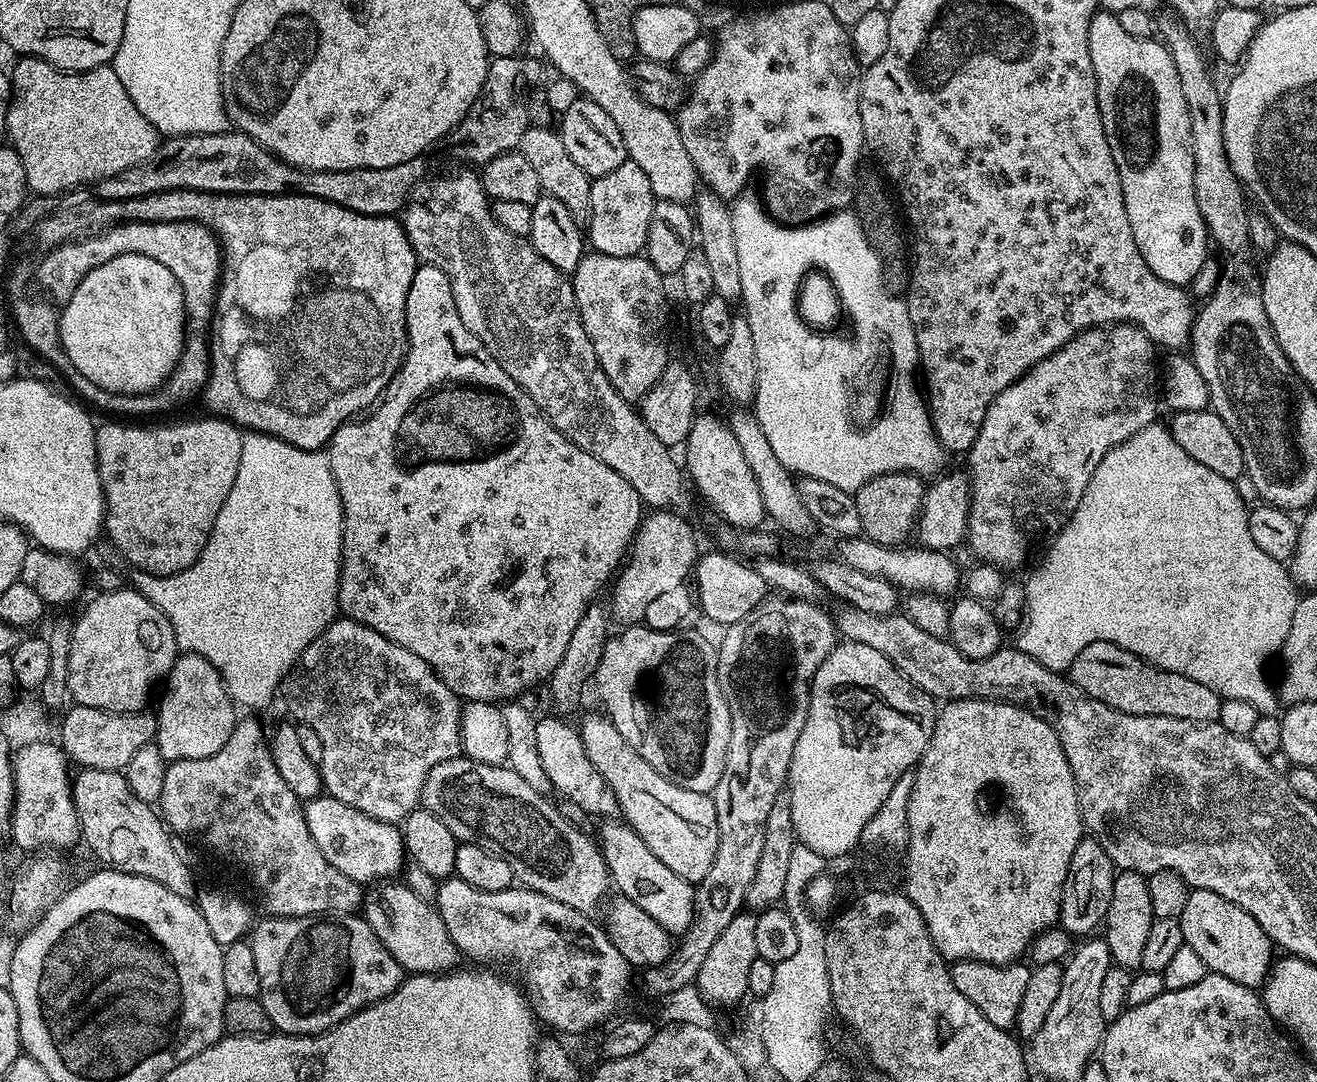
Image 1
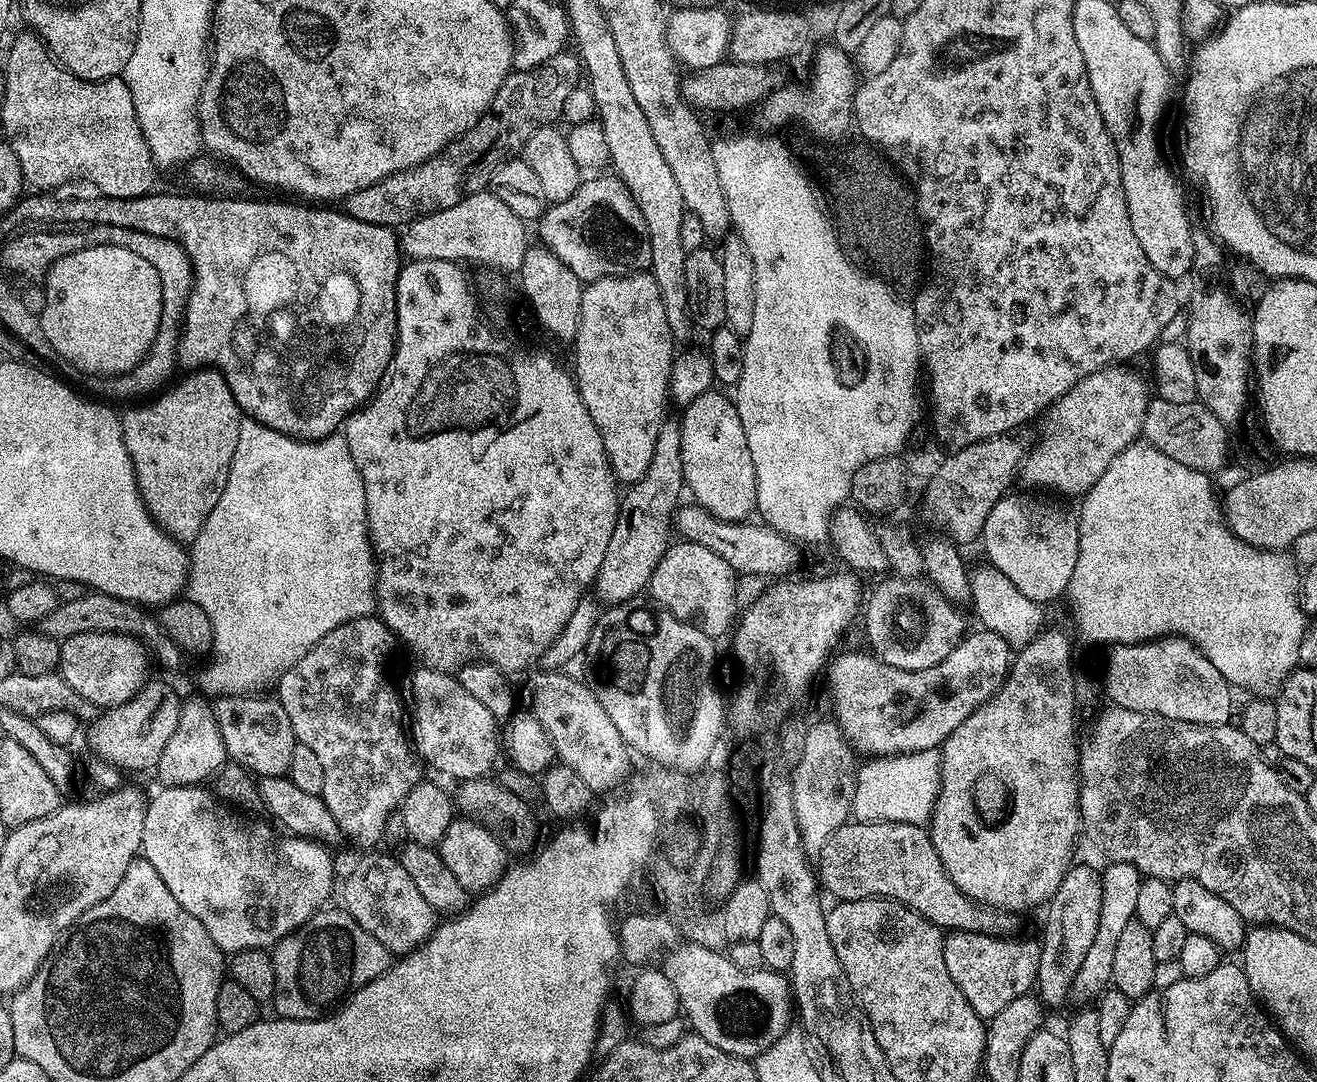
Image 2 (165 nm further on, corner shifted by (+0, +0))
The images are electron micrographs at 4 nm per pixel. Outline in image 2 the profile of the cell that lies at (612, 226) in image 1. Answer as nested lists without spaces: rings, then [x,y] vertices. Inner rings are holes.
[[[608,174],[593,175],[596,176],[593,180],[585,179],[578,191],[570,194],[570,198],[551,205],[538,221],[543,243],[551,248],[563,264],[574,270],[581,282],[601,280],[607,276],[630,276],[633,272],[642,272],[652,267],[650,230],[638,202],[619,176],[604,175]]]

